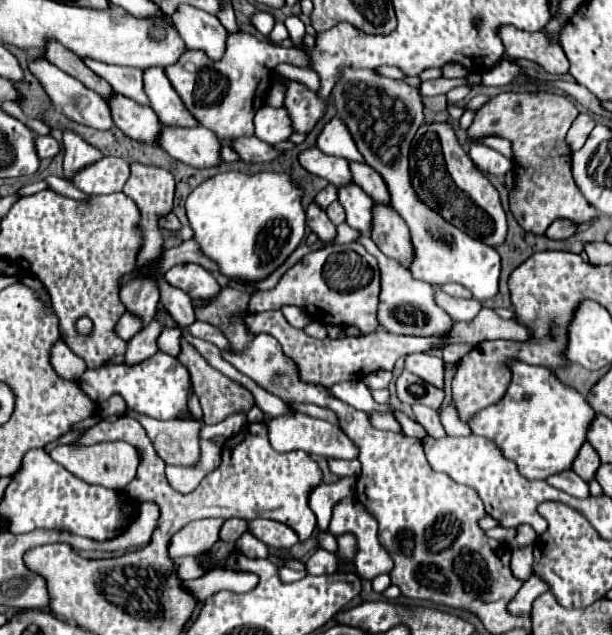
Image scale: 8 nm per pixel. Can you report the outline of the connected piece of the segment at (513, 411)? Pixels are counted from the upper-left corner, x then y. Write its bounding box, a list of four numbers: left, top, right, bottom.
[469,362,595,480]

